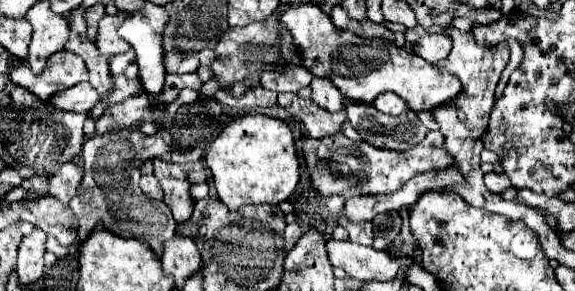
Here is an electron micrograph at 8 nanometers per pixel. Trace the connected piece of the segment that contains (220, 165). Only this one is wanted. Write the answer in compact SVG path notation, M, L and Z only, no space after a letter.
M248 114L230 122L210 144L210 150L206 154L206 164L212 172L218 198L232 212L236 212L244 204L280 204L290 198L290 194L294 192L300 180L300 162L298 162L298 152L290 126L284 120L270 118L264 114Z

